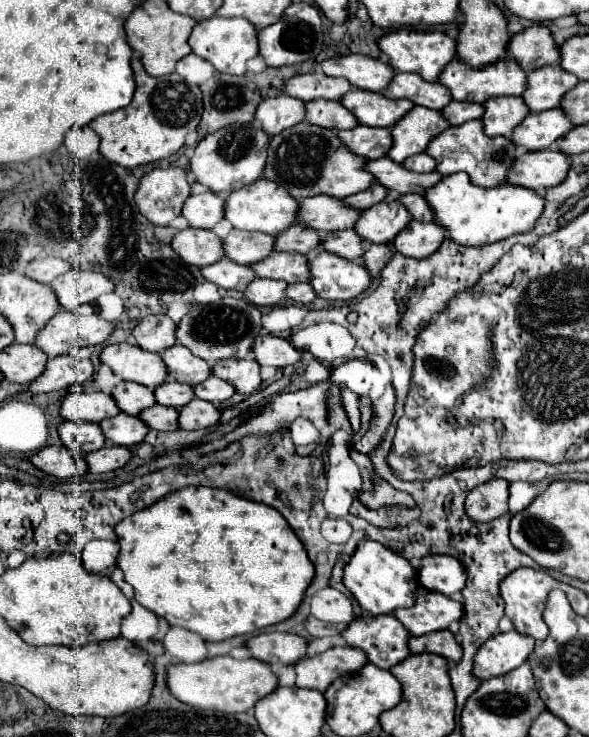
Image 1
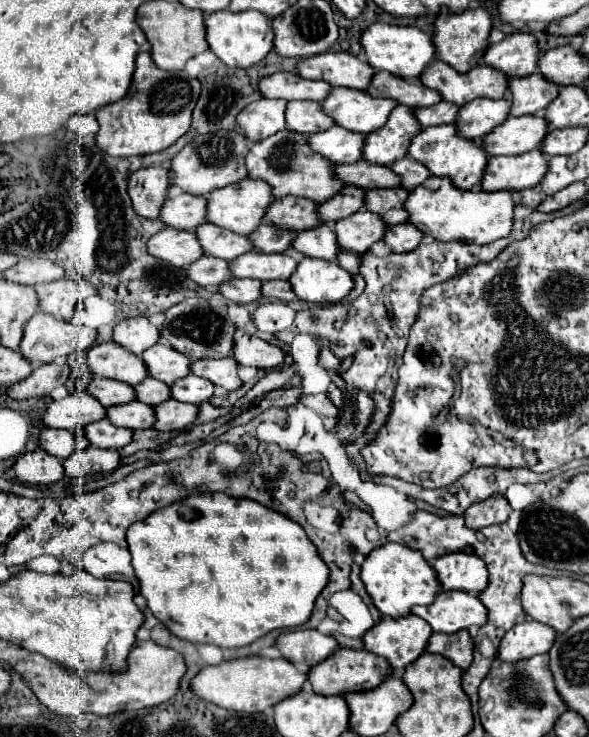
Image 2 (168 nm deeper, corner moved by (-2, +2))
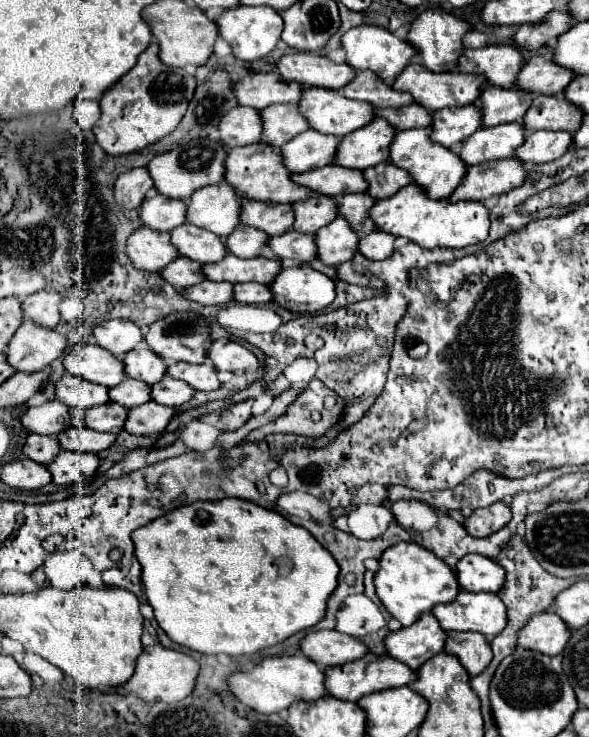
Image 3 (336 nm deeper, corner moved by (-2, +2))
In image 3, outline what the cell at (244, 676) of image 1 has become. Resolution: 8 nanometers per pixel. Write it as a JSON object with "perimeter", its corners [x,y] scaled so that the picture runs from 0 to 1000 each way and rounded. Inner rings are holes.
{"perimeter":[[[462,890],[448,893],[424,912],[397,912],[387,925],[387,939],[397,942],[404,953],[441,966],[465,969],[486,966],[496,953],[506,950],[533,950],[550,944],[550,912],[520,890]]]}

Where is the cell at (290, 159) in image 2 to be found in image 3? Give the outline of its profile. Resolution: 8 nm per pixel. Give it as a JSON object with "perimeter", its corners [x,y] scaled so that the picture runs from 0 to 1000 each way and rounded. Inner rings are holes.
{"perimeter":[[[438,193],[411,201],[394,201],[384,214],[384,247],[390,247],[404,263],[441,274],[509,274],[526,269],[533,261],[520,258],[506,247],[496,247],[496,233],[482,225],[479,212],[455,193]]]}

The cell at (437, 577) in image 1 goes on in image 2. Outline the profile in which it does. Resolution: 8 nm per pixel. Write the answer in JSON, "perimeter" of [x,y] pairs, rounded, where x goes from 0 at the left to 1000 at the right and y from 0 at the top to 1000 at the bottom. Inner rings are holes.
{"perimeter":[[[767,749],[737,765],[754,801],[788,801],[815,806],[829,795],[825,765],[801,749]]]}

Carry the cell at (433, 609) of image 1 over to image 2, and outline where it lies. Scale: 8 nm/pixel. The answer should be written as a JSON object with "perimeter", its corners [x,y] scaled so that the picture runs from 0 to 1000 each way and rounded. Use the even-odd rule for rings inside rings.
{"perimeter":[[[747,803],[730,822],[703,822],[699,833],[720,839],[737,858],[767,860],[795,849],[822,849],[829,828],[808,806]]]}

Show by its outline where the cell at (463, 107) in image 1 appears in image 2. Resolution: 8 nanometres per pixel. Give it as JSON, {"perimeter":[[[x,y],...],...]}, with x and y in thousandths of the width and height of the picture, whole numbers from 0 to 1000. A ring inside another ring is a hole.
{"perimeter":[[[750,136],[750,138],[744,138],[744,141],[730,144],[730,147],[706,147],[703,157],[723,174],[723,171],[744,171],[744,168],[771,166],[774,152],[778,152],[778,144]]]}

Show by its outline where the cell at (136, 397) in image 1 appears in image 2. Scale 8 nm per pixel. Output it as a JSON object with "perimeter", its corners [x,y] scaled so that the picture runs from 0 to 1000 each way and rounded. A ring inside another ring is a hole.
{"perimeter":[[[156,510],[143,529],[153,537],[166,540],[166,545],[173,545],[173,551],[180,551],[180,554],[231,543],[224,524],[217,524],[211,518],[197,518],[197,516],[177,516],[177,513],[166,513],[166,510]]]}

